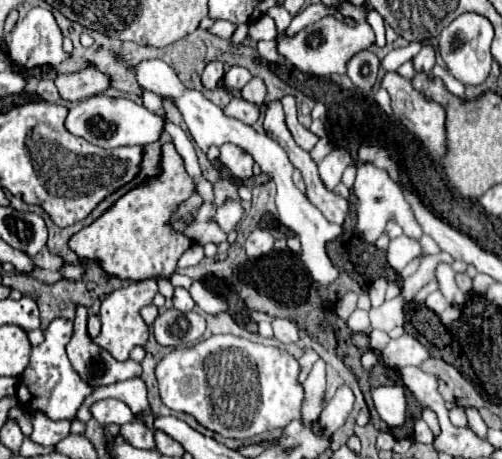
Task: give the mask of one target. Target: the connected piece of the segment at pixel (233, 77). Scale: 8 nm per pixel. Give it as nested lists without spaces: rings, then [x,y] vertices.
[[[233,66],[233,68],[225,74],[225,78],[223,78],[223,86],[225,86],[227,90],[241,90],[251,78],[253,78],[253,76],[251,76],[251,72],[249,72],[247,68]]]

